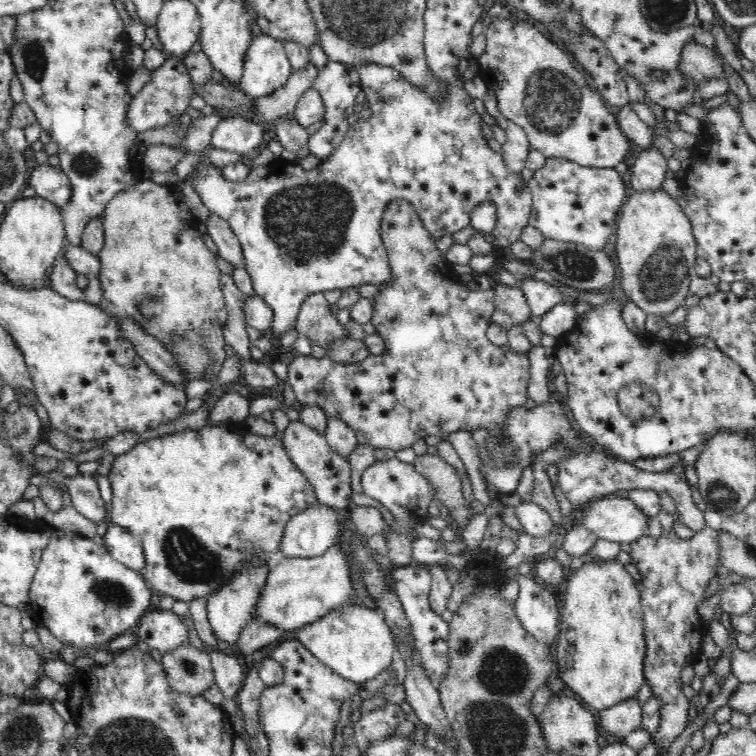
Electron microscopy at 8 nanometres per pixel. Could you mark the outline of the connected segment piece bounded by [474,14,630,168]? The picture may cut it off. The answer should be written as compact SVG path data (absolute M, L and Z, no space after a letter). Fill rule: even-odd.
M509 14L492 22L484 34L486 51L474 61L477 78L494 90L500 114L523 128L531 149L542 152L548 159L568 159L587 167L615 168L624 161L630 152L630 143L618 126L615 110L603 103L602 95L592 88L586 74L542 28L535 23L526 24L518 16Z

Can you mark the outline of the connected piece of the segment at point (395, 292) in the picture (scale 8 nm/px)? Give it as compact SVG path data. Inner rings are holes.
M394 200L385 208L385 214L381 222L381 237L385 241L385 248L388 249L389 261L392 264L392 278L386 281L386 286L379 291L378 294L371 298L373 313L371 323L374 325L375 333L385 340L385 353L366 357L363 362L350 363L338 362L324 356L315 358L312 355L296 355L292 362L288 365L287 380L291 384L297 401L302 405L316 405L322 408L327 417L342 419L352 431L356 433L359 444L370 444L373 448L390 448L390 450L402 450L411 447L414 442L418 442L420 438L426 436L441 436L447 439L449 434L461 429L481 429L484 431L484 448L488 452L489 460L497 466L508 466L517 462L516 445L510 441L510 437L506 435L506 422L508 422L509 412L522 407L528 400L528 382L530 382L530 357L527 353L512 351L512 348L506 343L502 346L496 346L487 337L487 328L491 322L492 312L495 310L495 291L470 291L460 281L455 282L449 278L451 276L452 267L442 252L436 247L434 239L427 234L419 222L418 214L415 214L408 202L404 200Z

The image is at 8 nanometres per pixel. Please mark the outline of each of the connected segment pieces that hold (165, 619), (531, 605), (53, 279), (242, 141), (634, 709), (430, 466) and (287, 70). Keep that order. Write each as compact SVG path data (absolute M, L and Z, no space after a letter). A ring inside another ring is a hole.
M154 607L137 626L139 640L161 653L174 651L181 644L188 643L188 627L172 611L160 612Z
M516 574L520 594L514 602L516 618L522 627L541 643L554 644L559 634L558 602L552 592L536 583L534 579Z
M66 238L63 241L63 248L54 261L49 273L48 287L56 291L60 296L66 296L70 300L83 300L83 292L77 284L77 272L66 262L63 257L63 250L70 245Z
M242 116L222 119L211 137L211 146L220 152L250 156L259 151L263 125Z
M634 696L599 711L599 716L602 730L608 736L614 736L615 740L623 740L628 734L641 727L642 706Z
M427 452L417 456L413 466L422 476L433 482L437 498L441 500L441 505L448 509L454 527L459 531L465 529L475 515L472 513L471 504L466 502L462 494L462 480L456 468L438 454Z
M272 36L254 38L245 55L240 88L252 97L263 97L284 87L293 74L285 44Z

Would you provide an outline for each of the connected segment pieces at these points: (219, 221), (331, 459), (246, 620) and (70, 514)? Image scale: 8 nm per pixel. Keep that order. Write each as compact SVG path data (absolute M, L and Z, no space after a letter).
M210 212L207 220L207 234L211 236L218 248L217 256L221 256L234 267L246 269L240 239L236 237L229 223L217 214Z
M290 421L283 432L282 442L298 470L305 473L306 478L310 480L310 485L314 486L318 502L322 505L333 506L338 512L350 512L349 502L353 496L350 463L344 455L332 450L325 435L306 426L302 421Z
M255 565L248 568L248 570L242 570L240 574L236 574L234 580L230 580L224 587L217 588L216 591L210 594L207 600L210 626L212 626L212 630L216 630L216 636L220 640L224 640L226 644L237 642L241 632L254 621L254 615L258 612L258 604L260 604L269 569L268 565L266 567Z
M39 497L33 498L32 502L37 518L50 526L52 530L74 532L80 536L84 536L86 540L93 540L96 533L101 531L96 523L88 521L88 519L74 510L74 508L62 508L62 510L53 512L46 507L46 504Z

